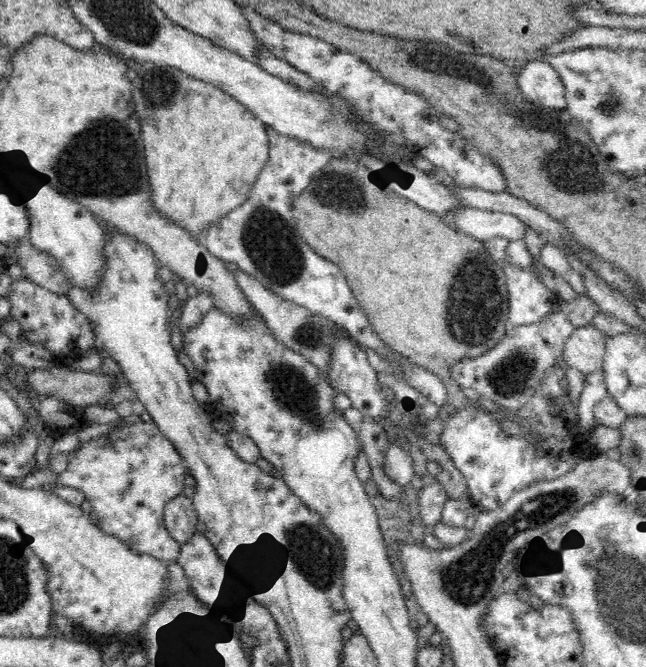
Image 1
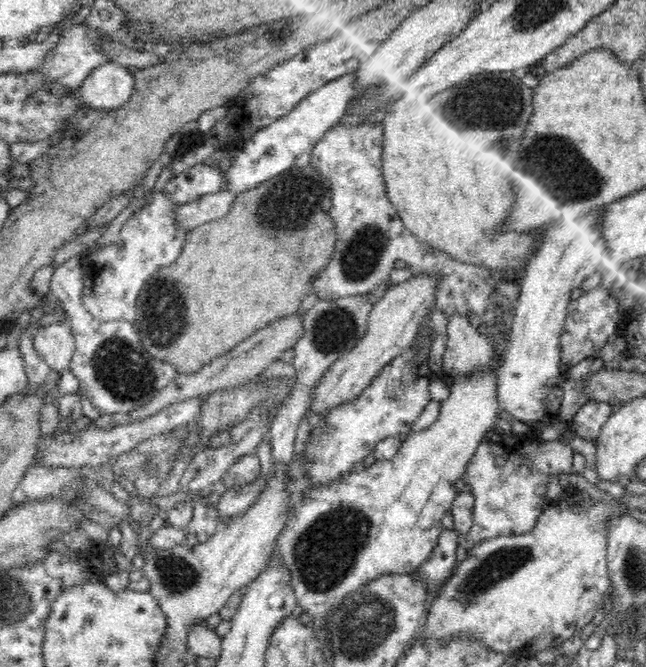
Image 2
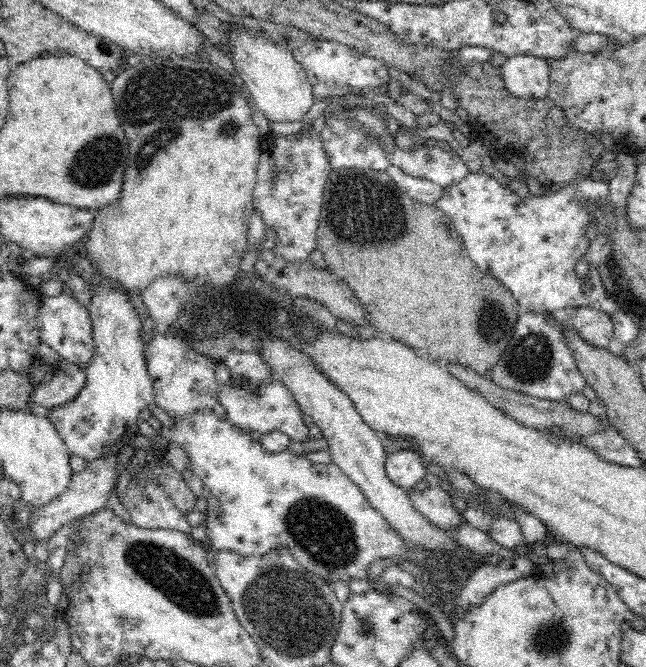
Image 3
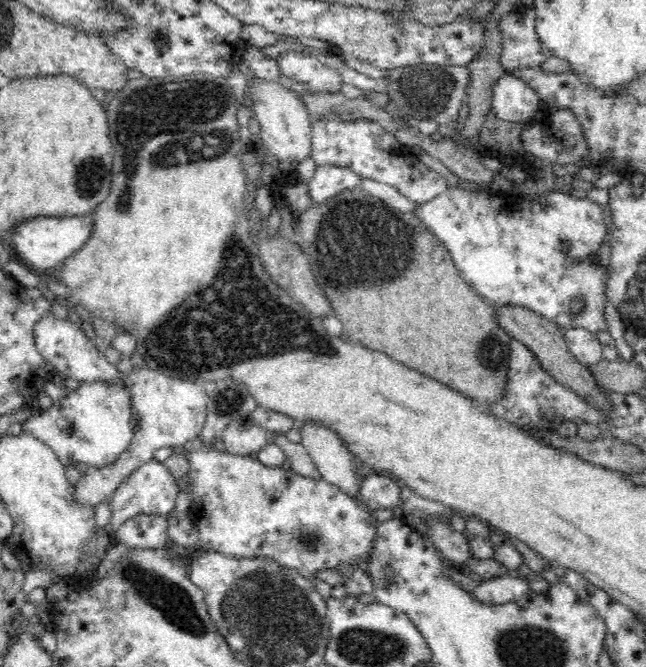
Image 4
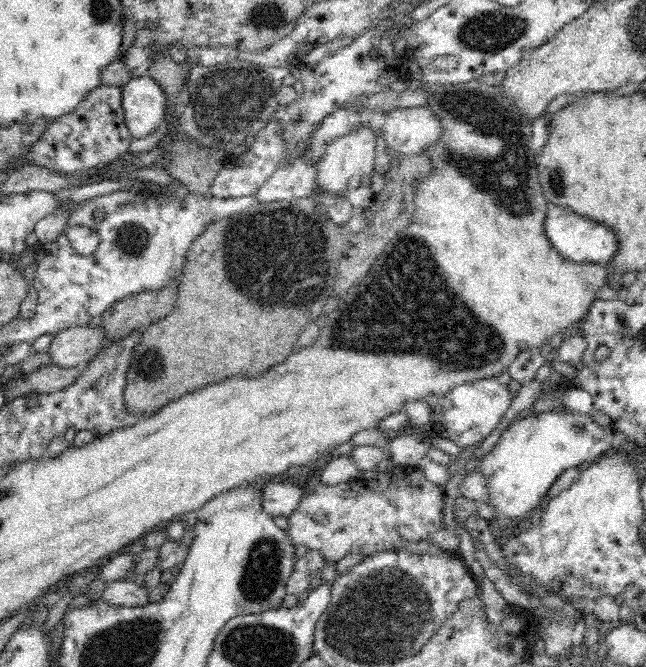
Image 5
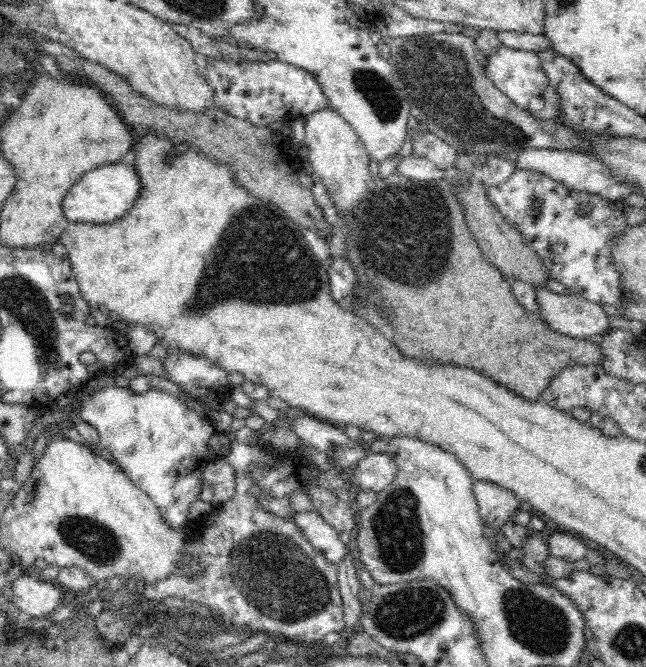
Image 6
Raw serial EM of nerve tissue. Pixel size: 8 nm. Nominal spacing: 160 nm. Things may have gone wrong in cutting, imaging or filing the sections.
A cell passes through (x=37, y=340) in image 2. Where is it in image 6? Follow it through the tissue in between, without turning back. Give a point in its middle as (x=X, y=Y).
(x=571, y=315)

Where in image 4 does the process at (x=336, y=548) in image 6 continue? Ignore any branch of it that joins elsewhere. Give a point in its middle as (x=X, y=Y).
(x=370, y=645)

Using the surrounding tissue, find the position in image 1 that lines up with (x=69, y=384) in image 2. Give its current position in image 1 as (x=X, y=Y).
(x=572, y=387)

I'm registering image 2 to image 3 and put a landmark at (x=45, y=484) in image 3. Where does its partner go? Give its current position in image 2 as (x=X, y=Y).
(x=608, y=490)

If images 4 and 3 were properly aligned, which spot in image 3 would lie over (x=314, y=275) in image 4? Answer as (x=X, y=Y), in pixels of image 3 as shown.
(x=322, y=261)

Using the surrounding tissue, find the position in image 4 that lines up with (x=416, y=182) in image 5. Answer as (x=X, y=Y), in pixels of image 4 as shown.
(x=229, y=182)

